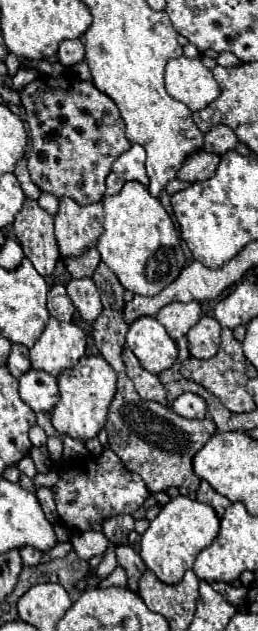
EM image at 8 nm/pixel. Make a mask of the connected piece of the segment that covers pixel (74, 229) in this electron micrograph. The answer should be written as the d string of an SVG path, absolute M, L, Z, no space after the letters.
M60 199L60 211L56 215L56 239L60 257L74 257L96 245L102 233L102 203L78 205L72 199Z

